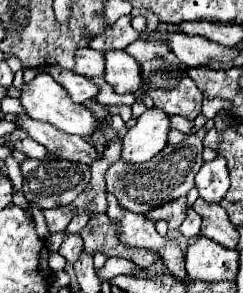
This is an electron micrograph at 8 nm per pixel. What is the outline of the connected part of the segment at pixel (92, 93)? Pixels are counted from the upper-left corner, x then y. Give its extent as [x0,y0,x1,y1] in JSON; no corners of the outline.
[45,66,99,102]

